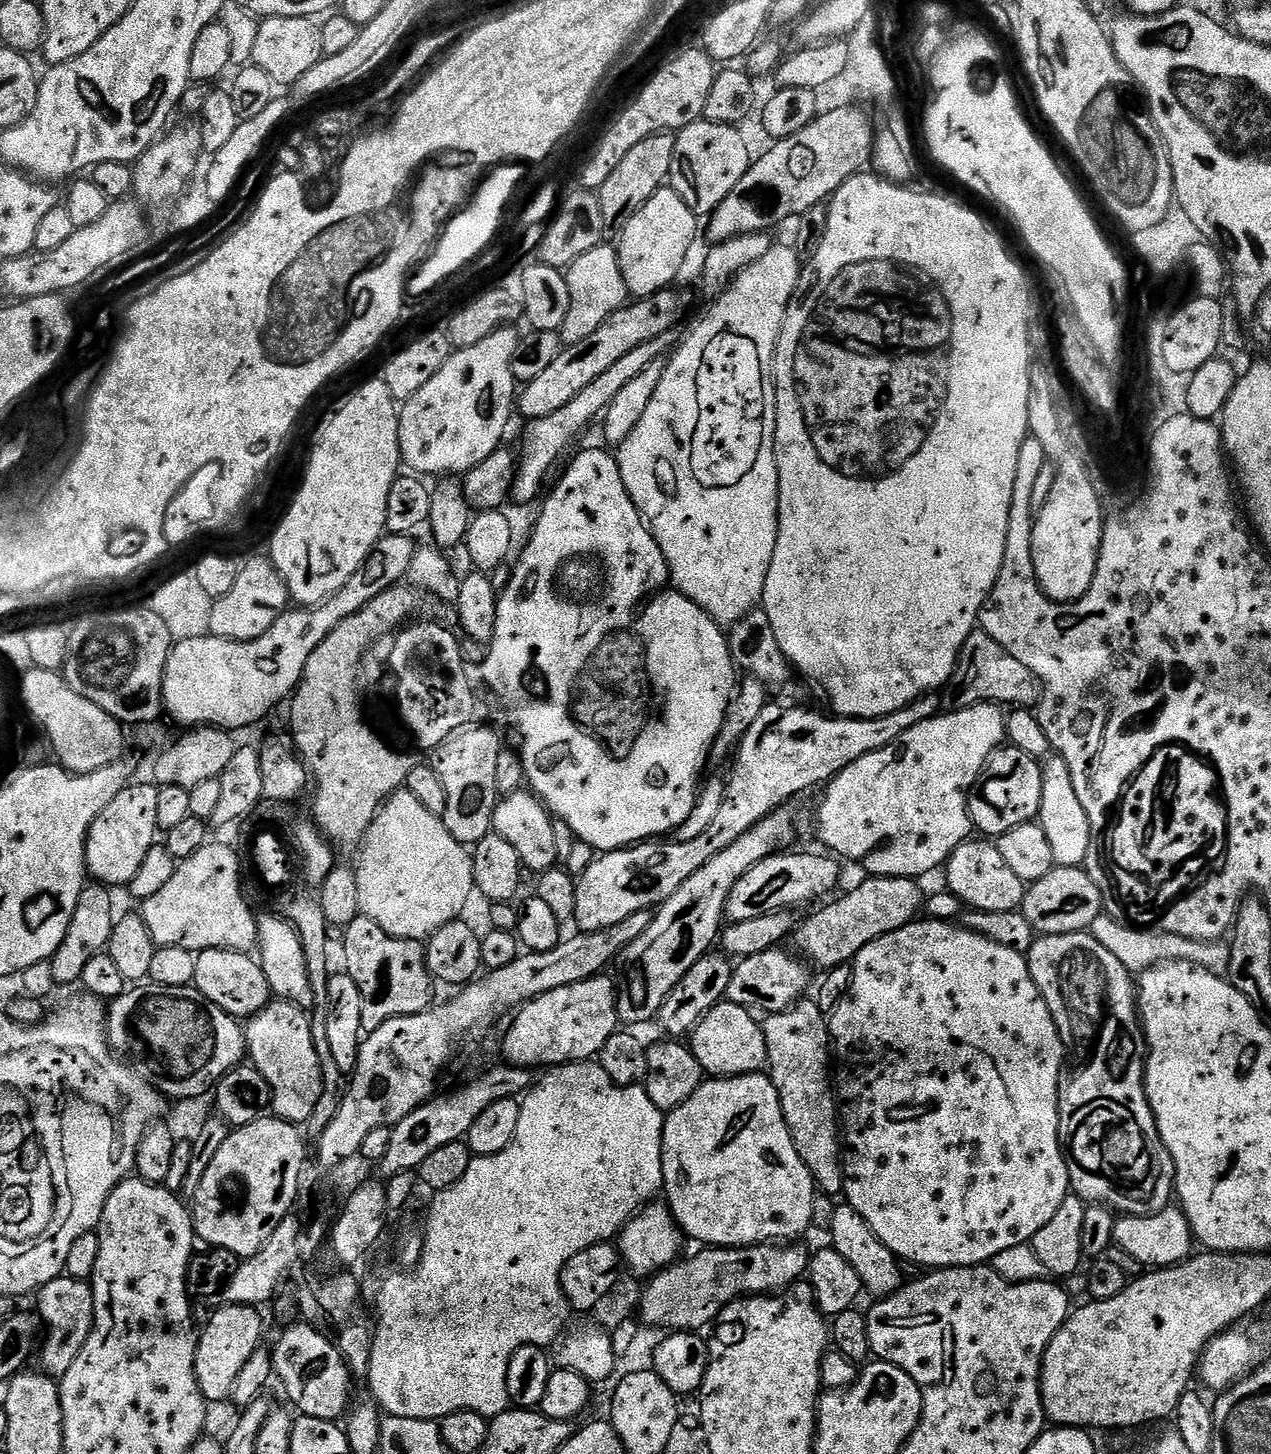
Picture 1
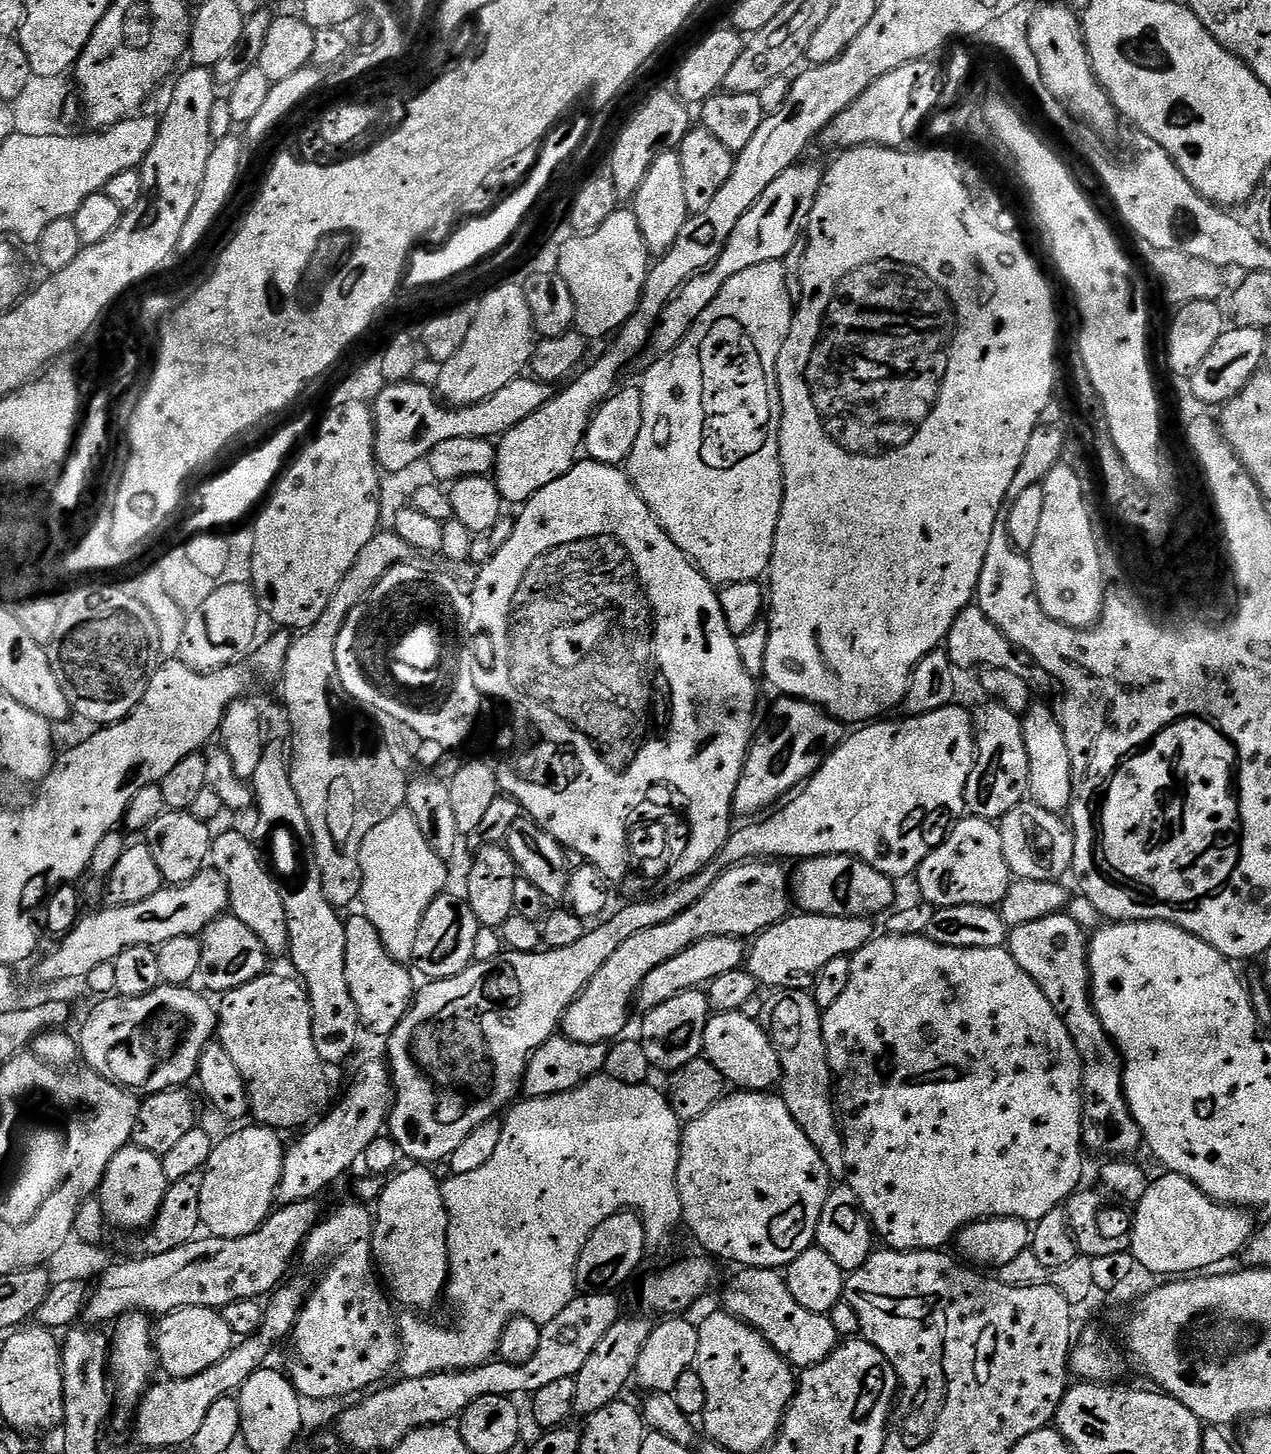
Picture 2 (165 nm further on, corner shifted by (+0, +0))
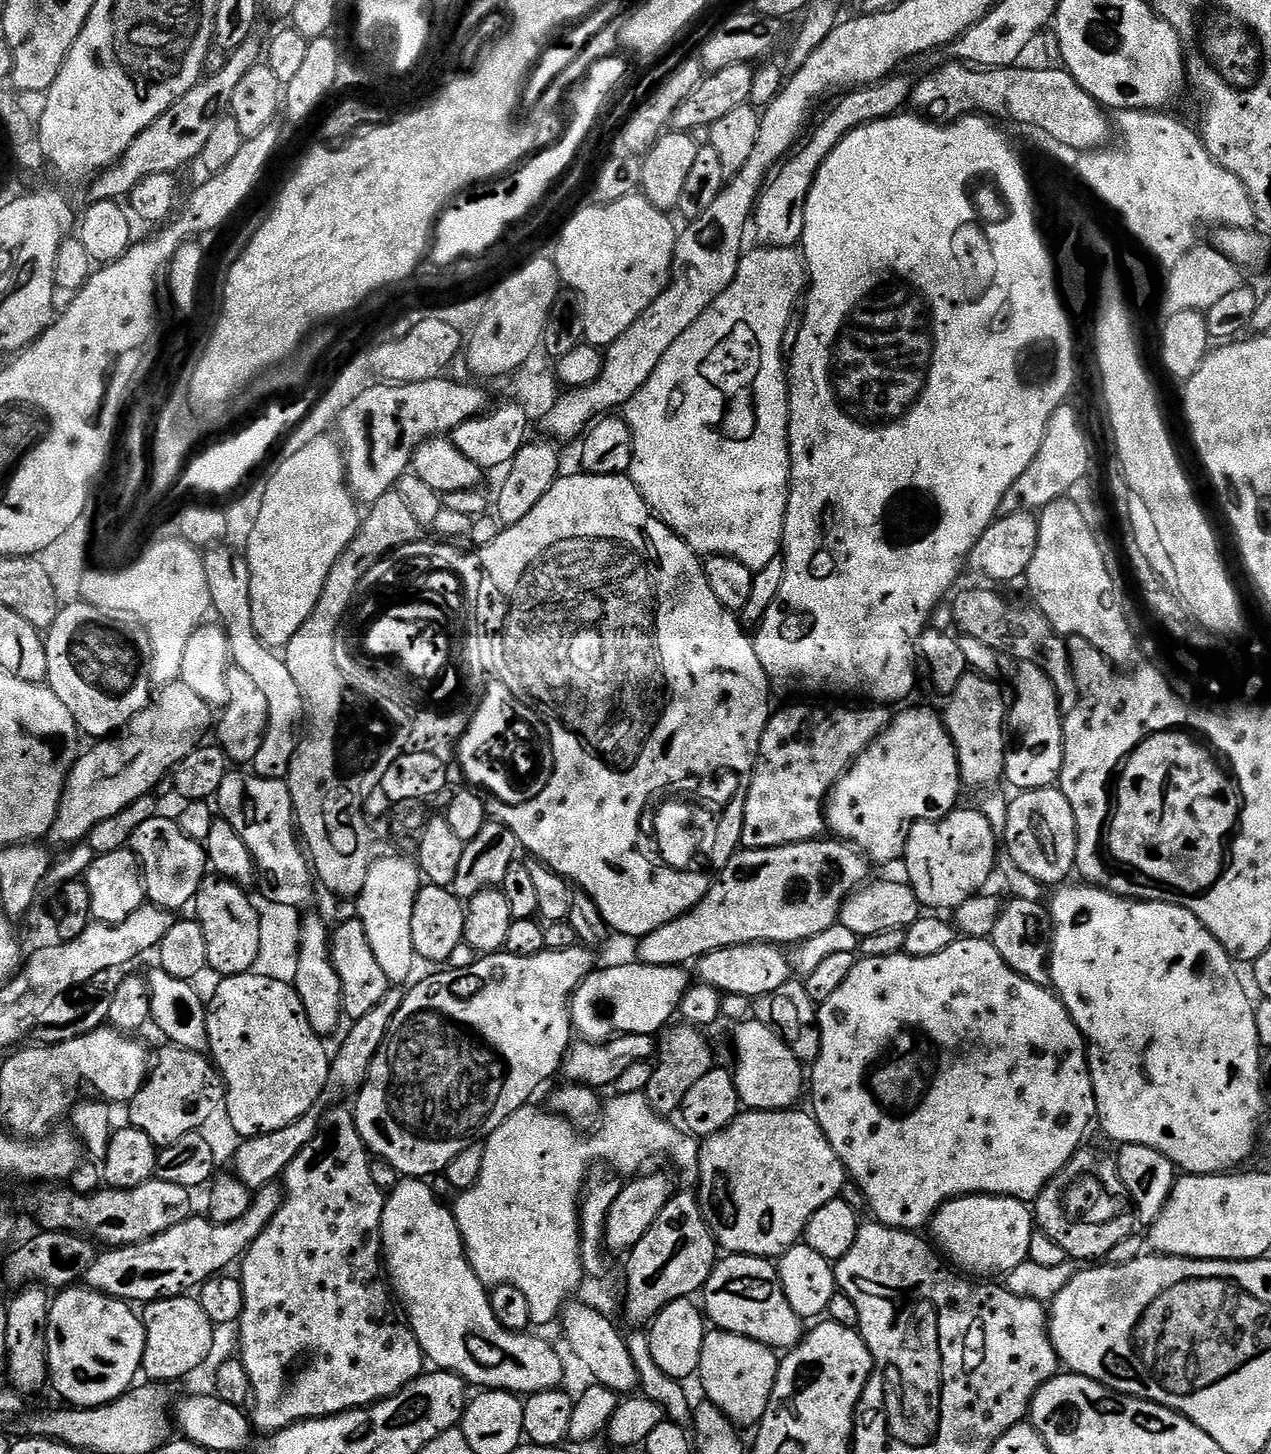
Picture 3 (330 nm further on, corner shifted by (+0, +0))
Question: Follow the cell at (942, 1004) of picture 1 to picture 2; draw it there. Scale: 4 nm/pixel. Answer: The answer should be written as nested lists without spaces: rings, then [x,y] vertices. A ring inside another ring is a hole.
[[[887,934],[877,935],[866,946],[862,946],[858,951],[853,952],[851,957],[849,981],[846,990],[842,991],[838,1000],[829,1008],[823,1009],[822,1019],[824,1021],[824,1041],[828,1051],[828,1061],[830,1070],[834,1077],[834,1103],[839,1112],[840,1132],[844,1136],[844,1149],[846,1150],[846,1170],[848,1187],[854,1190],[858,1198],[861,1209],[868,1217],[875,1235],[885,1240],[889,1249],[898,1252],[926,1252],[929,1250],[940,1250],[945,1246],[951,1245],[955,1241],[956,1233],[967,1224],[973,1224],[979,1220],[992,1220],[995,1216],[998,1218],[1014,1218],[1025,1222],[1035,1222],[1046,1218],[1050,1210],[1061,1207],[1067,1201],[1073,1192],[1081,1187],[1080,1179],[1084,1176],[1084,1156],[1085,1149],[1082,1147],[1082,1137],[1084,1134],[1084,1101],[1082,1099],[1082,1069],[1080,1067],[1080,1055],[1076,1049],[1074,1038],[1070,1030],[1058,1018],[1058,1010],[1050,1006],[1050,998],[1042,994],[1042,990],[1014,962],[1014,958],[1008,953],[1007,947],[1002,948],[951,948],[950,946],[938,946],[927,935],[923,936],[890,936]]]

